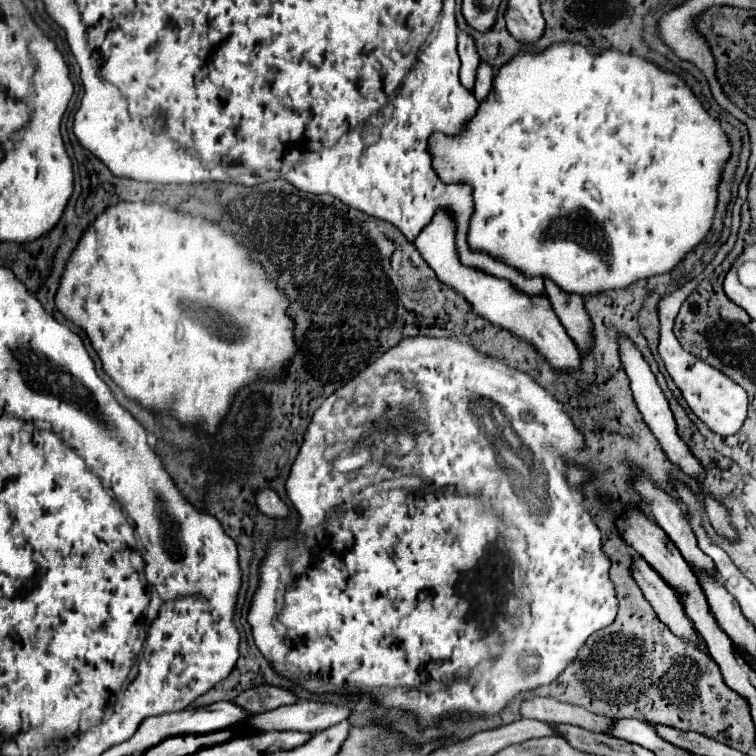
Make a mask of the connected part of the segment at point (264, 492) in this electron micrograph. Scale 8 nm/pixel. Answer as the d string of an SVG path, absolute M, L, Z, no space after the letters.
M261 488L255 492L255 502L257 502L257 508L269 516L275 516L275 518L285 518L287 516L287 506L285 502L269 488Z

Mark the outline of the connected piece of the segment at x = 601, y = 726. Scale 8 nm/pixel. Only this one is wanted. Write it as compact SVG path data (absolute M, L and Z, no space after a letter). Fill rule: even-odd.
M553 698L525 700L521 706L521 716L535 718L535 720L547 720L547 722L555 722L555 724L575 724L589 732L601 732L601 734L609 734L615 724L613 718L593 714L581 706L557 702Z

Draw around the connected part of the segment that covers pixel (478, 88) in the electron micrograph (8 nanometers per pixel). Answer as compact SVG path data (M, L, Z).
M481 62L479 70L477 70L477 82L475 82L473 94L481 102L481 100L485 100L485 96L489 96L491 88L493 88L493 70L489 64Z

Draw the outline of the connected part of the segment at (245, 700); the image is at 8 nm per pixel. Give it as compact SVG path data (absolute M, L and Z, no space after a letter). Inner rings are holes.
M257 686L241 692L241 696L237 696L237 700L233 702L249 714L259 714L285 704L293 704L297 702L297 698L289 690L283 690L277 686Z

